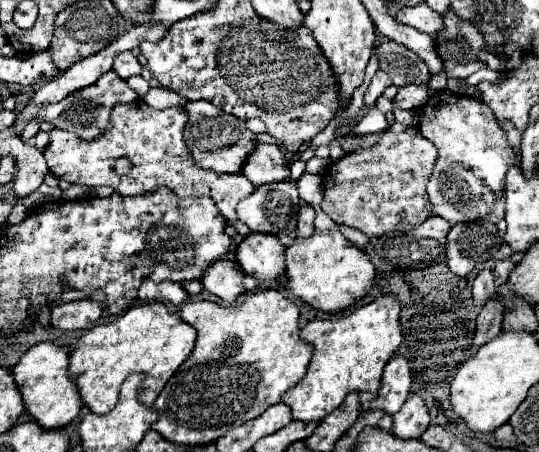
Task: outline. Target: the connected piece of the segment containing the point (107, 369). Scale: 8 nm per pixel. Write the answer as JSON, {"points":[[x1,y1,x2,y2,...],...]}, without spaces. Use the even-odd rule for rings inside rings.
{"points":[[163,303,135,305,127,309,115,323,103,323,89,329,79,337,71,351,71,377,79,385,83,403,97,415,107,413,107,397,113,397,117,381,123,381,131,373,147,373,147,385,143,381,139,399,145,405,153,405,169,377,191,355,197,331,193,325,169,313]]}

